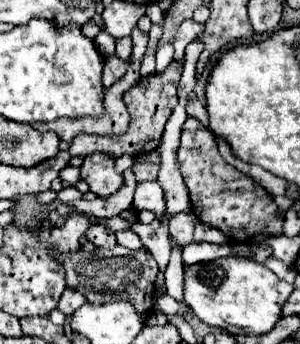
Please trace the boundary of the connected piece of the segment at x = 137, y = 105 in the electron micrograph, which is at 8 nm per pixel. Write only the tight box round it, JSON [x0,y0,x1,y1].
[68,60,184,158]

